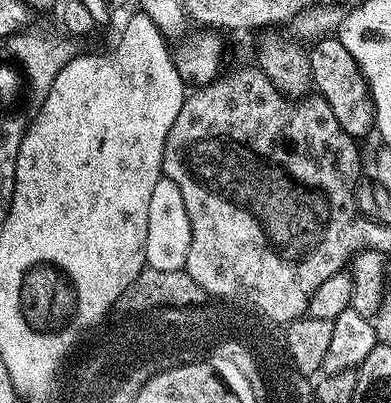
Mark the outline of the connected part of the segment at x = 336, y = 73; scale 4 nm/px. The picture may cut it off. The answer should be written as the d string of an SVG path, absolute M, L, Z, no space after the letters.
M329 35L321 37L307 50L310 61L310 75L315 92L330 105L334 111L334 119L342 126L353 139L361 139L374 129L374 114L372 98L356 68L352 57L342 47L339 36Z

